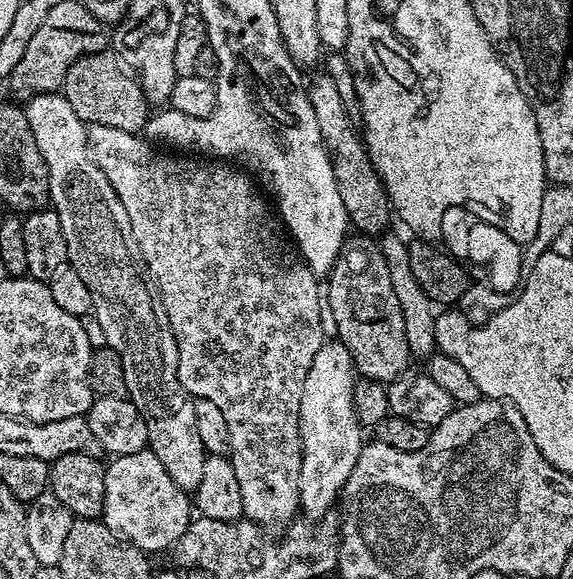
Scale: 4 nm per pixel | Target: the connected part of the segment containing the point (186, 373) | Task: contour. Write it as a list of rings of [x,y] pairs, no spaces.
[[[97,123],[88,127],[88,148],[92,151],[98,169],[106,173],[106,181],[114,185],[114,193],[118,193],[118,201],[122,201],[130,217],[130,229],[138,241],[138,249],[148,267],[149,276],[154,280],[155,290],[160,300],[164,302],[166,317],[170,321],[170,329],[178,345],[178,381],[182,381],[182,385],[193,400],[214,401],[214,405],[222,409],[222,417],[226,417],[226,429],[230,429],[228,455],[234,465],[234,477],[238,477],[238,489],[242,492],[243,518],[265,529],[280,526],[283,528],[293,522],[300,511],[298,477],[302,473],[302,449],[300,448],[298,405],[302,401],[302,381],[306,381],[306,373],[310,373],[310,364],[314,362],[314,356],[326,341],[326,335],[324,335],[326,319],[322,314],[321,284],[320,287],[316,284],[319,283],[318,277],[313,274],[308,264],[294,250],[293,244],[286,238],[261,188],[243,170],[224,161],[201,161],[196,157],[175,159],[172,156],[175,154],[165,153],[163,150],[152,152],[151,146],[153,147],[153,144],[147,138],[131,131],[110,129],[110,125],[98,125]]]

